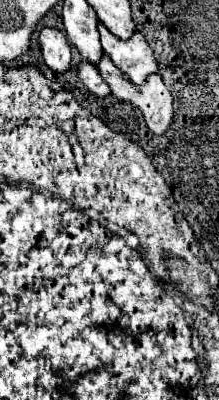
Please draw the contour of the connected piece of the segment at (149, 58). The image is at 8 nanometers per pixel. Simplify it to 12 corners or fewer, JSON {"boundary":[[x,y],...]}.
{"boundary":[[99,25],[105,55],[135,85],[159,73],[145,37],[117,39]]}

